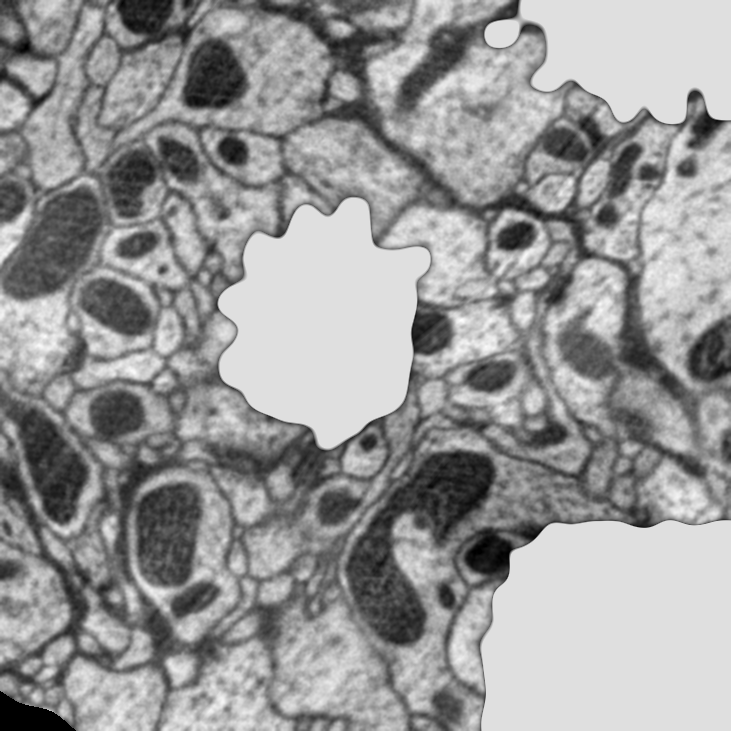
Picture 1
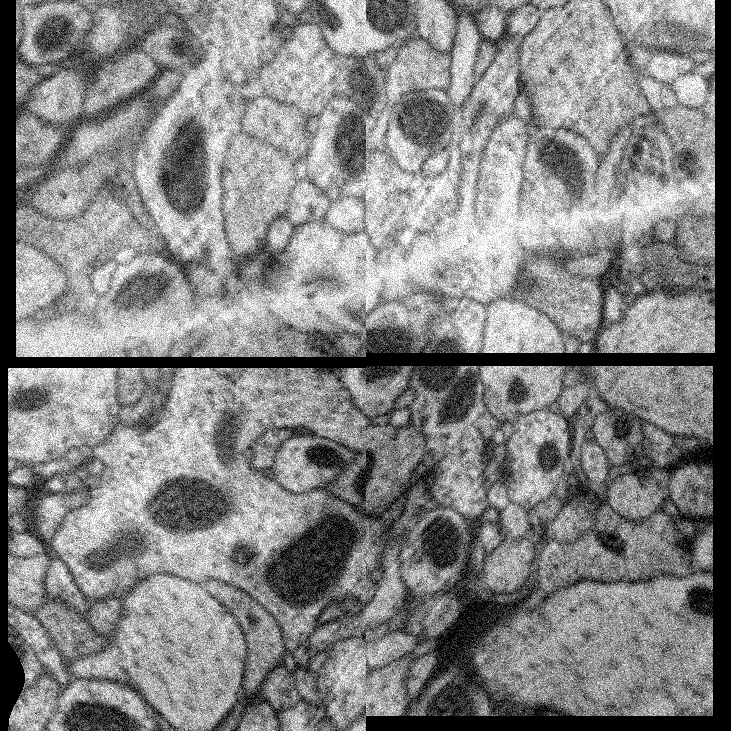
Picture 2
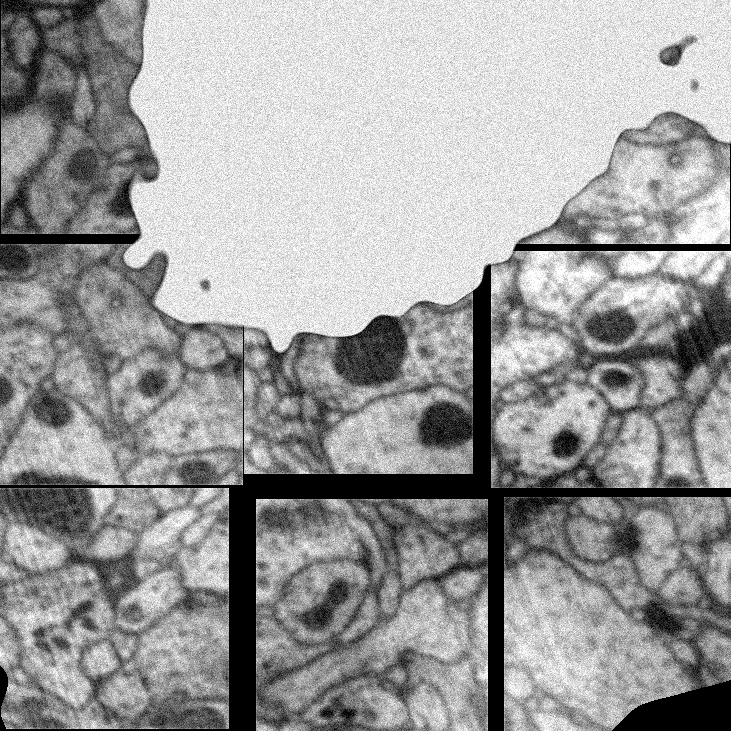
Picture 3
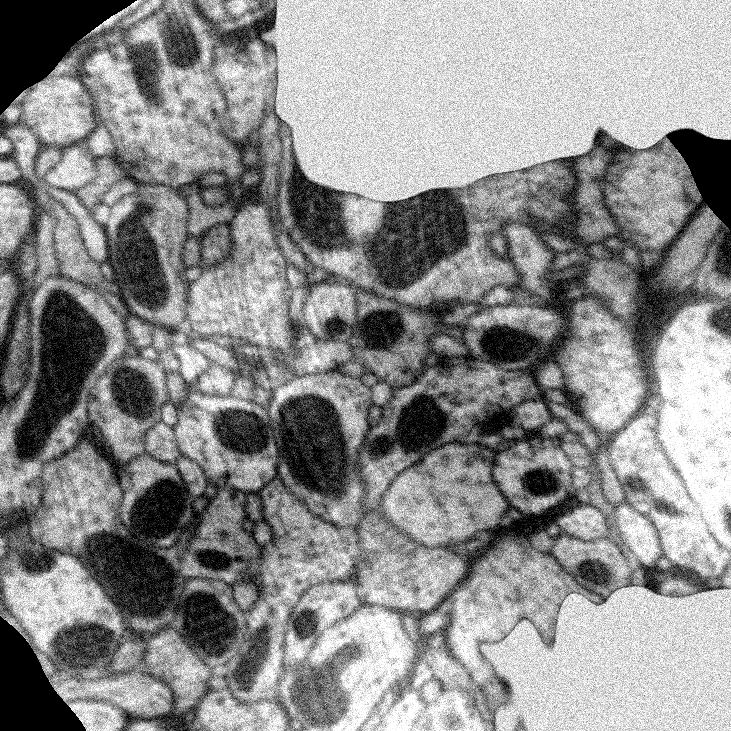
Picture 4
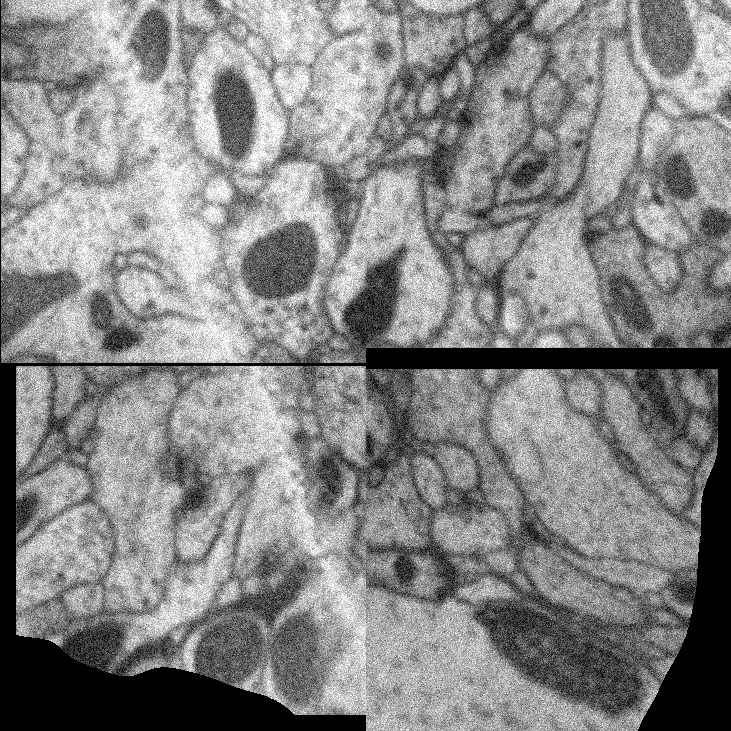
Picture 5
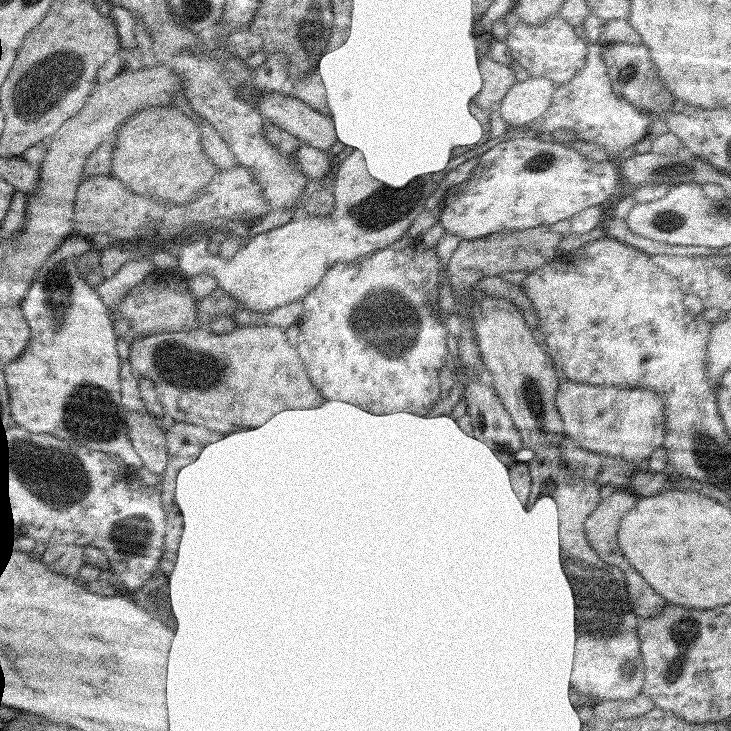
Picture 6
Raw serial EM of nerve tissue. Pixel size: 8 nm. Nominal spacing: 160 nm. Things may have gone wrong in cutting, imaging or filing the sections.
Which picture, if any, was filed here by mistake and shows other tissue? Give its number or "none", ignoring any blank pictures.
none

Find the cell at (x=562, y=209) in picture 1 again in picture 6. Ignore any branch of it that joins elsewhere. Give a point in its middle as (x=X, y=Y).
(x=528, y=100)

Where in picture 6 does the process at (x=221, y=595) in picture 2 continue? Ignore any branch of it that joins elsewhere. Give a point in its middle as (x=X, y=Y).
(x=601, y=529)

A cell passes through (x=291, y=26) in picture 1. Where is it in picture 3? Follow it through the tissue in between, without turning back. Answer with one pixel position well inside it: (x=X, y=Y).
(x=320, y=601)

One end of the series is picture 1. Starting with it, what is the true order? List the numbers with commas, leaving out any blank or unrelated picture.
1, 4, 2, 3, 5, 6

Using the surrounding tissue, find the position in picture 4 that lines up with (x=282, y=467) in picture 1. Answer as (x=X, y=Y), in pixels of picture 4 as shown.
(x=250, y=331)

